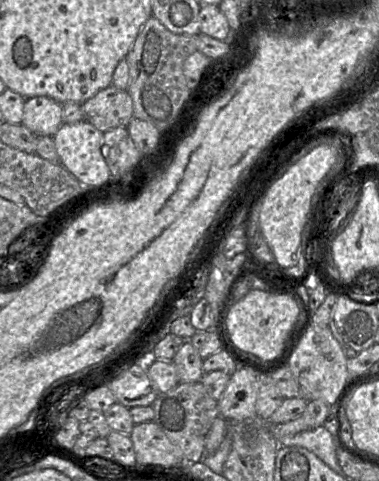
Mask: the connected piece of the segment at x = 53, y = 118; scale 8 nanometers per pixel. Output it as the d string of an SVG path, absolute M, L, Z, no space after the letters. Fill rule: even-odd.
M46 96L25 99L22 124L37 137L53 137L63 124L62 104Z

